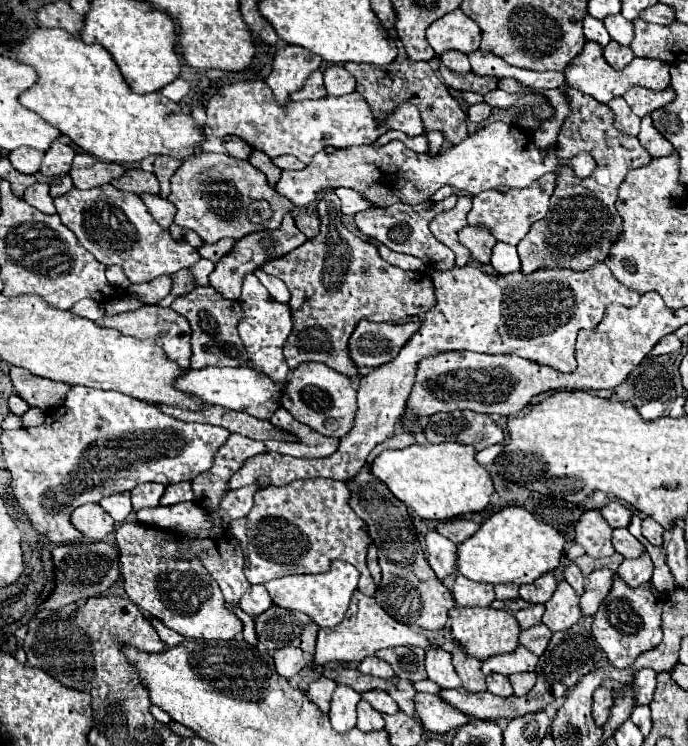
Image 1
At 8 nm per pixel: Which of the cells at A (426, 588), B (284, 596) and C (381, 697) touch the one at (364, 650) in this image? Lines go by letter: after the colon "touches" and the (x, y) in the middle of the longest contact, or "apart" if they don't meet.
A: touches (394, 617)
B: touches (344, 614)
C: apart

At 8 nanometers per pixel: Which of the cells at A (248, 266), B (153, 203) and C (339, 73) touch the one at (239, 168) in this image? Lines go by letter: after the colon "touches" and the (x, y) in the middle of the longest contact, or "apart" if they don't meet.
A: touches (265, 229)
B: touches (174, 207)
C: apart

